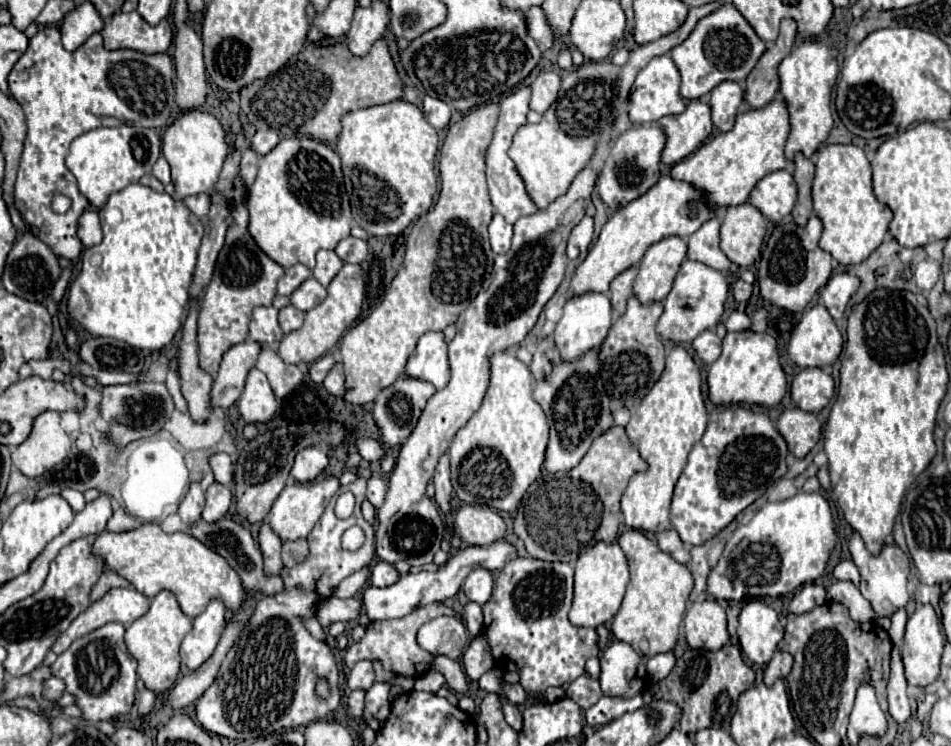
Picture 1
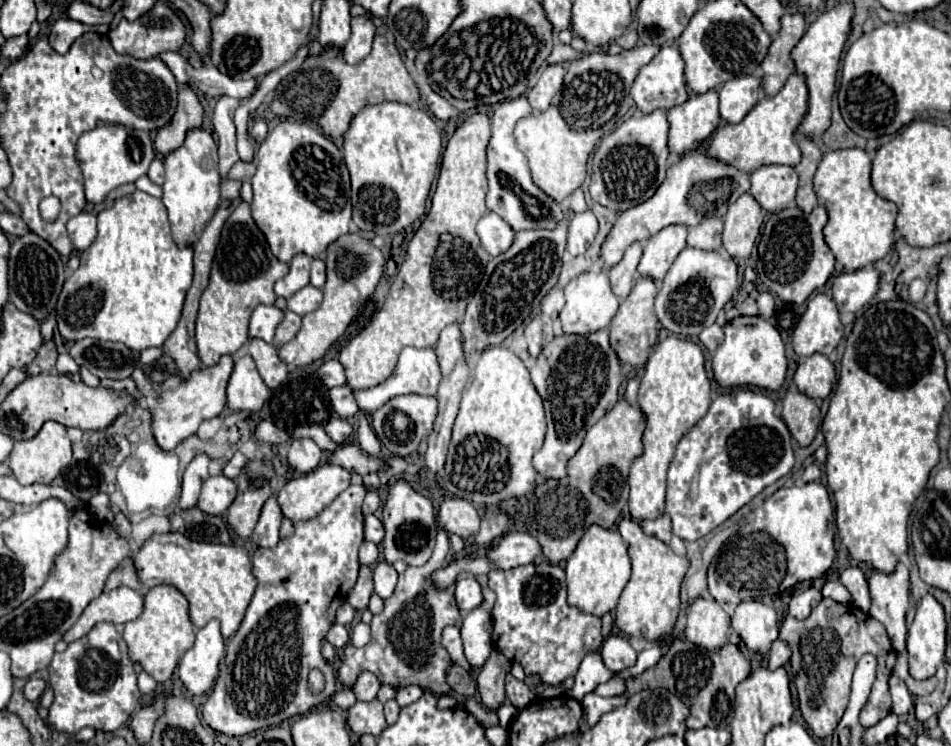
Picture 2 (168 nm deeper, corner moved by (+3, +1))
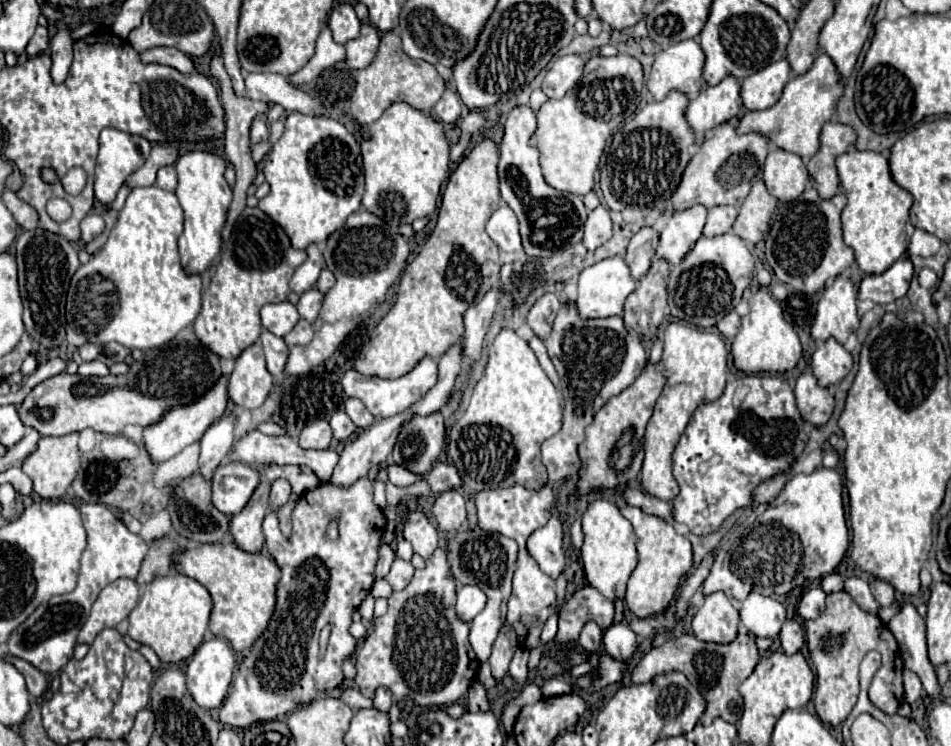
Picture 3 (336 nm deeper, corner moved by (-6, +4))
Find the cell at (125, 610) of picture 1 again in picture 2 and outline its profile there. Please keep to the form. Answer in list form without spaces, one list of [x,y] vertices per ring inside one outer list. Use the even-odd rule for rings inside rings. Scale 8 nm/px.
[[[128,587],[104,591],[100,597],[88,603],[80,619],[74,623],[74,627],[68,633],[64,633],[64,641],[72,643],[84,637],[100,621],[114,623],[114,625],[128,623],[142,613],[142,607],[144,607],[144,597],[140,591]]]

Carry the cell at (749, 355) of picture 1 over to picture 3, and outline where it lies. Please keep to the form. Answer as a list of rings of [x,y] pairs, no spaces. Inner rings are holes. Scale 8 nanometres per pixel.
[[[759,290],[749,300],[749,308],[751,308],[749,314],[741,318],[741,330],[737,332],[731,344],[735,368],[745,374],[757,374],[757,372],[785,374],[793,370],[801,358],[801,342],[793,326],[785,322],[779,302],[773,300],[771,294]]]

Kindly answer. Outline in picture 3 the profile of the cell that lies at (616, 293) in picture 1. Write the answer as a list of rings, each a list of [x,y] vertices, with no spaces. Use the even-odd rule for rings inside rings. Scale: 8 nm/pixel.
[[[641,228],[629,242],[627,254],[625,254],[625,264],[629,266],[633,280],[641,280],[649,266],[651,266],[651,258],[655,256],[655,248],[659,242],[659,234],[653,228]]]

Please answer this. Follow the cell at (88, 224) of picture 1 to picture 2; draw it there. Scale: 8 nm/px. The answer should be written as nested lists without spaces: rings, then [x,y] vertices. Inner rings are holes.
[[[82,211],[80,215],[72,217],[68,223],[68,235],[70,241],[74,245],[76,251],[84,251],[92,245],[92,241],[96,239],[96,217],[92,213]]]

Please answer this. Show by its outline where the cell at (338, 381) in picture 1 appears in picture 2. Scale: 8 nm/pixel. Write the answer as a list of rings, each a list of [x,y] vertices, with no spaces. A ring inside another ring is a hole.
[[[344,387],[344,389],[330,389],[330,399],[332,399],[334,411],[340,417],[344,417],[344,419],[354,417],[360,411],[358,405],[356,405],[356,399],[354,399],[354,395],[352,395],[352,391],[348,387]]]

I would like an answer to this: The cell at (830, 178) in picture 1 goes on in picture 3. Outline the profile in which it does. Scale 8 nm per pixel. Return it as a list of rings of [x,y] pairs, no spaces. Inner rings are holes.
[[[849,150],[837,156],[835,166],[839,172],[839,188],[847,196],[847,206],[841,214],[843,242],[853,248],[863,272],[881,274],[907,252],[909,238],[915,230],[909,222],[913,196],[893,182],[887,158],[877,152]]]

